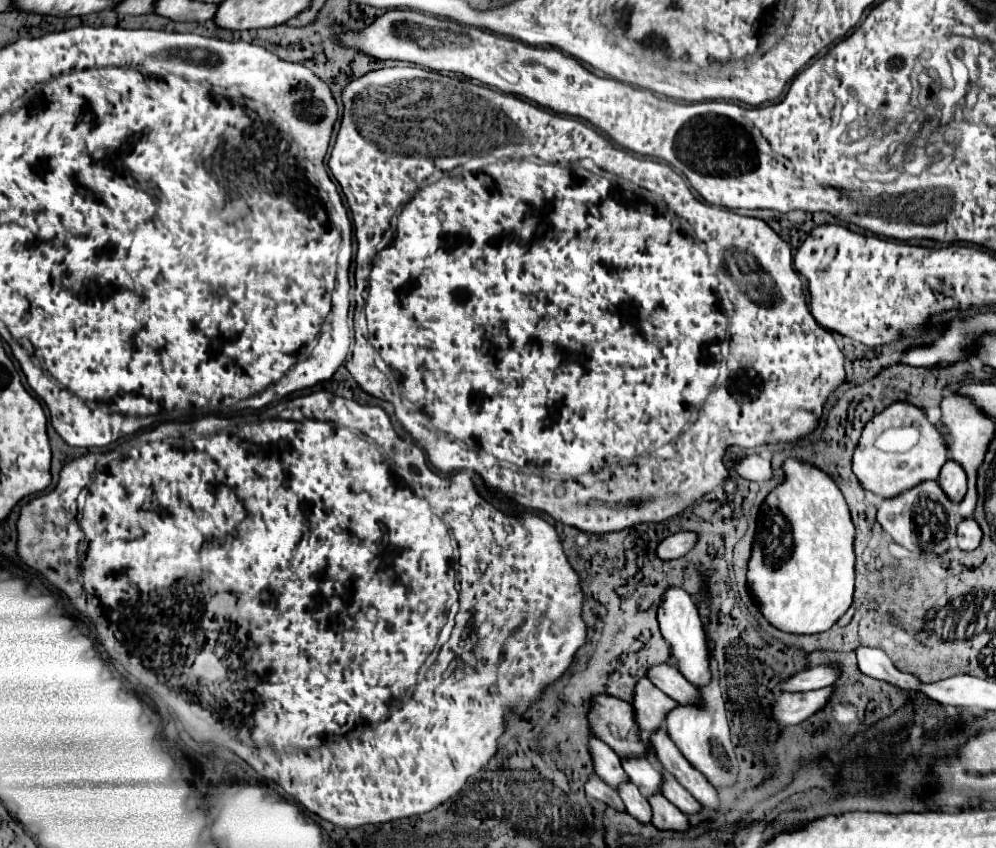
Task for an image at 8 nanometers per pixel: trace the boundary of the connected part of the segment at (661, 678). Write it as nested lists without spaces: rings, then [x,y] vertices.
[[[658,665],[658,669],[650,669],[648,679],[654,681],[654,685],[662,689],[666,695],[674,697],[680,705],[694,705],[694,707],[702,705],[698,689],[690,685],[684,679],[684,675],[672,665]]]

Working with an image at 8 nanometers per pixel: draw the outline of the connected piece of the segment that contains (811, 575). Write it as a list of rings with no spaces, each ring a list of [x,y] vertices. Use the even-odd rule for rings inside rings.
[[[798,459],[784,463],[786,481],[764,501],[758,515],[756,541],[748,565],[748,585],[756,597],[762,615],[780,631],[812,635],[830,629],[850,607],[854,593],[854,523],[844,495],[834,481]]]

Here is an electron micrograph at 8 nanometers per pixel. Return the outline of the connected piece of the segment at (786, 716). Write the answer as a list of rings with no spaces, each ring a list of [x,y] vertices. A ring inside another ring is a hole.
[[[834,685],[806,693],[784,693],[778,697],[774,705],[774,717],[782,721],[782,725],[798,725],[810,719],[816,711],[824,709],[834,693]]]

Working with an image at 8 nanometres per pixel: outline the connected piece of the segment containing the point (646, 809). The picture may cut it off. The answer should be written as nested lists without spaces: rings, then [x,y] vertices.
[[[624,783],[618,787],[618,793],[626,805],[626,811],[640,823],[648,825],[652,821],[652,809],[650,803],[638,793],[638,787],[634,783]]]

